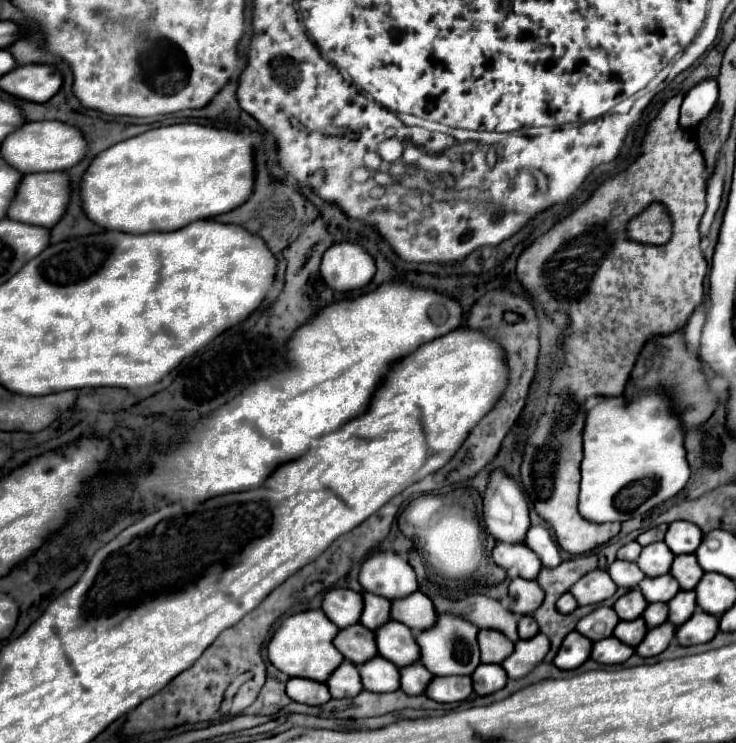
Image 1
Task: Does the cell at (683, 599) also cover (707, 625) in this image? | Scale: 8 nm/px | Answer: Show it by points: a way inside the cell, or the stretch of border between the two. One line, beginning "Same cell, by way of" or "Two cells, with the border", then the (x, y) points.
Two cells, with the border (676, 627), (682, 626), (685, 622), (687, 622), (687, 620), (691, 618), (691, 616), (695, 613), (695, 610), (699, 608)

